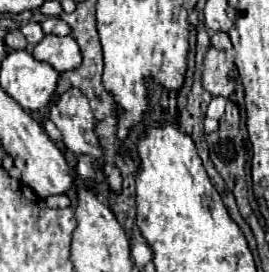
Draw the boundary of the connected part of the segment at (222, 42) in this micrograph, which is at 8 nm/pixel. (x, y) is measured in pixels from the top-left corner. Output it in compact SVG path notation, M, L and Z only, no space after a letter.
M215 33L213 37L211 37L211 45L215 47L215 49L221 49L221 51L229 51L231 49L231 39L229 39L229 35L227 33Z

